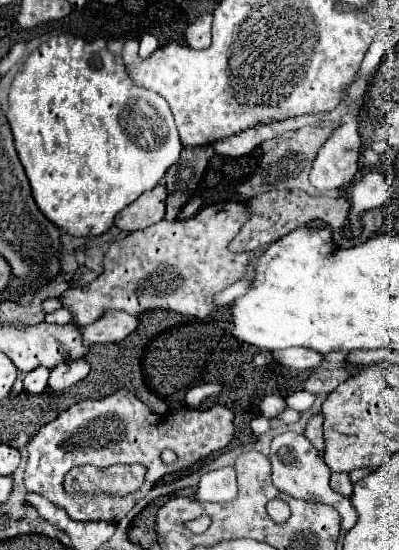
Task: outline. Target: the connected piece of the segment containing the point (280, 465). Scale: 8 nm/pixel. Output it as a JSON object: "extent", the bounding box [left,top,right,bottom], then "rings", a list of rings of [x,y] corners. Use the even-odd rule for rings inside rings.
{"extent":[269,432,357,532],"rings":[[[283,432],[283,434],[275,436],[271,442],[269,458],[271,458],[271,466],[273,466],[273,484],[277,486],[279,492],[283,492],[291,498],[297,498],[301,502],[327,504],[327,506],[335,508],[341,516],[341,526],[345,532],[355,526],[355,522],[357,522],[355,508],[351,506],[349,498],[343,498],[329,486],[331,470],[325,464],[325,460],[321,456],[317,456],[317,450],[313,450],[313,446],[309,444],[309,440],[305,436],[295,434],[295,432]]]}

